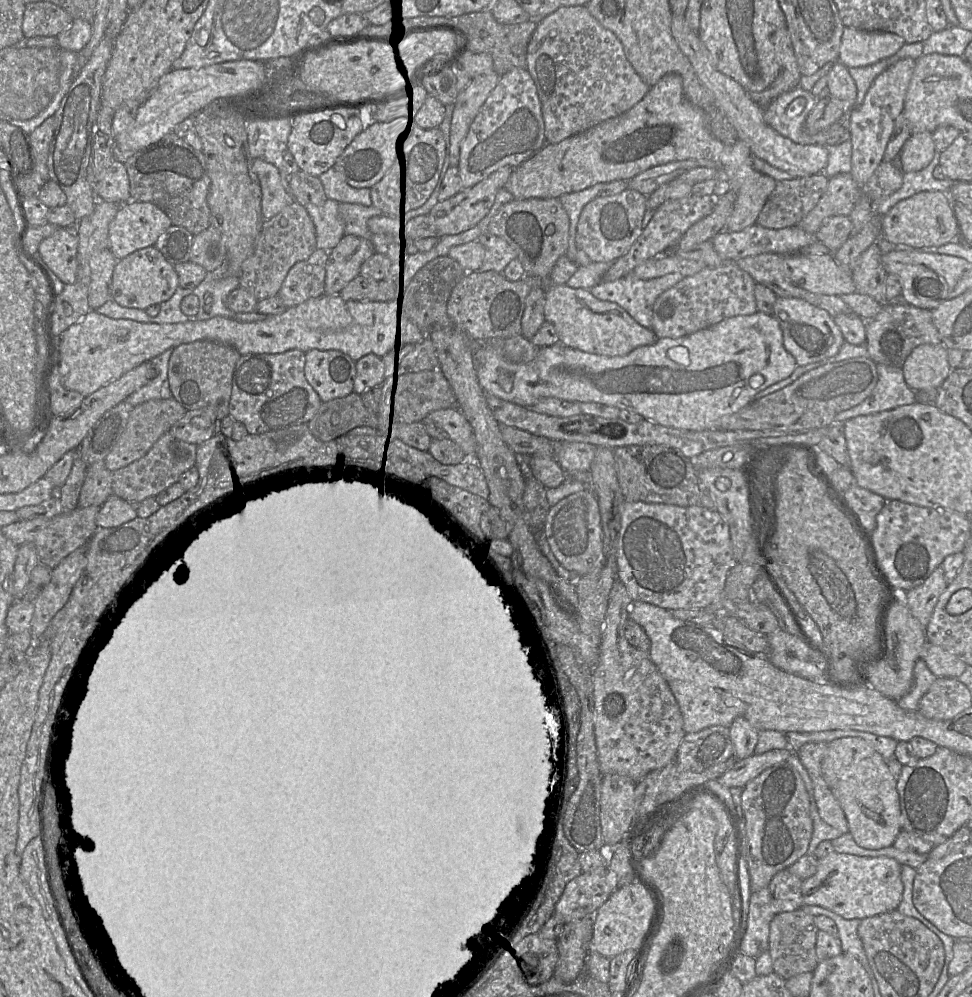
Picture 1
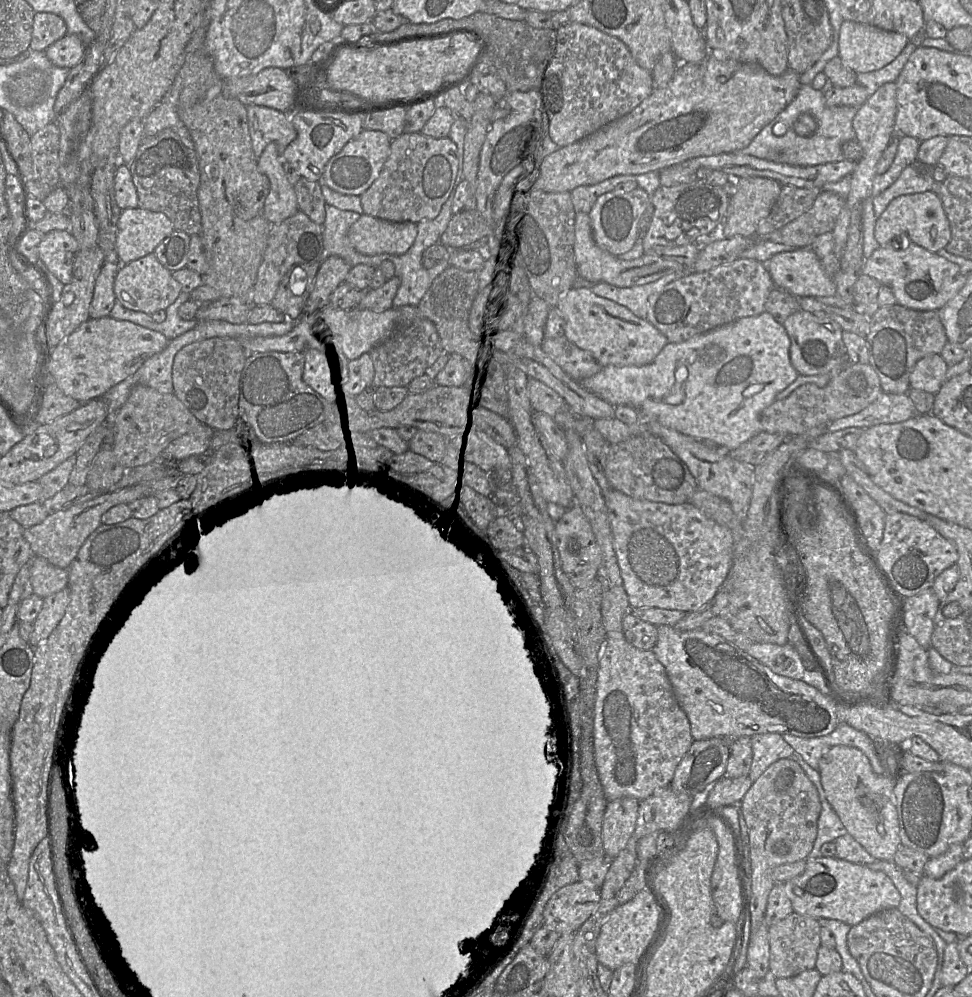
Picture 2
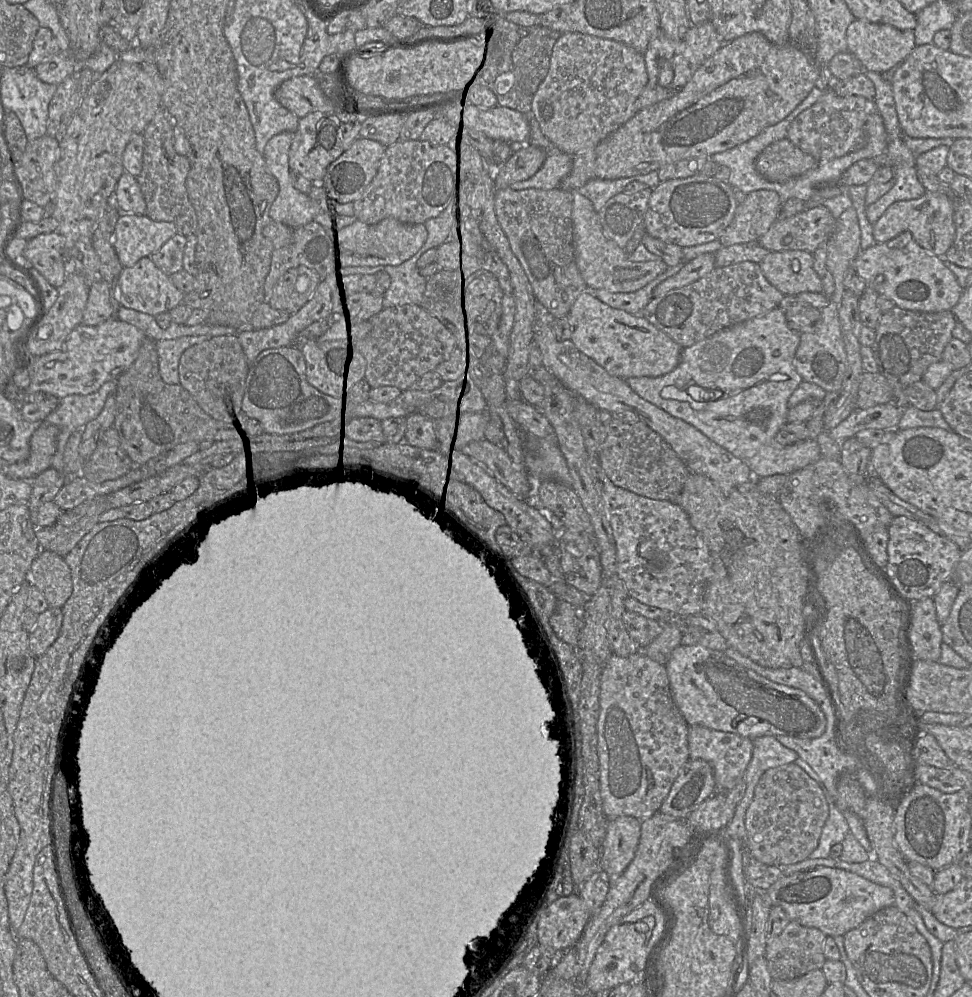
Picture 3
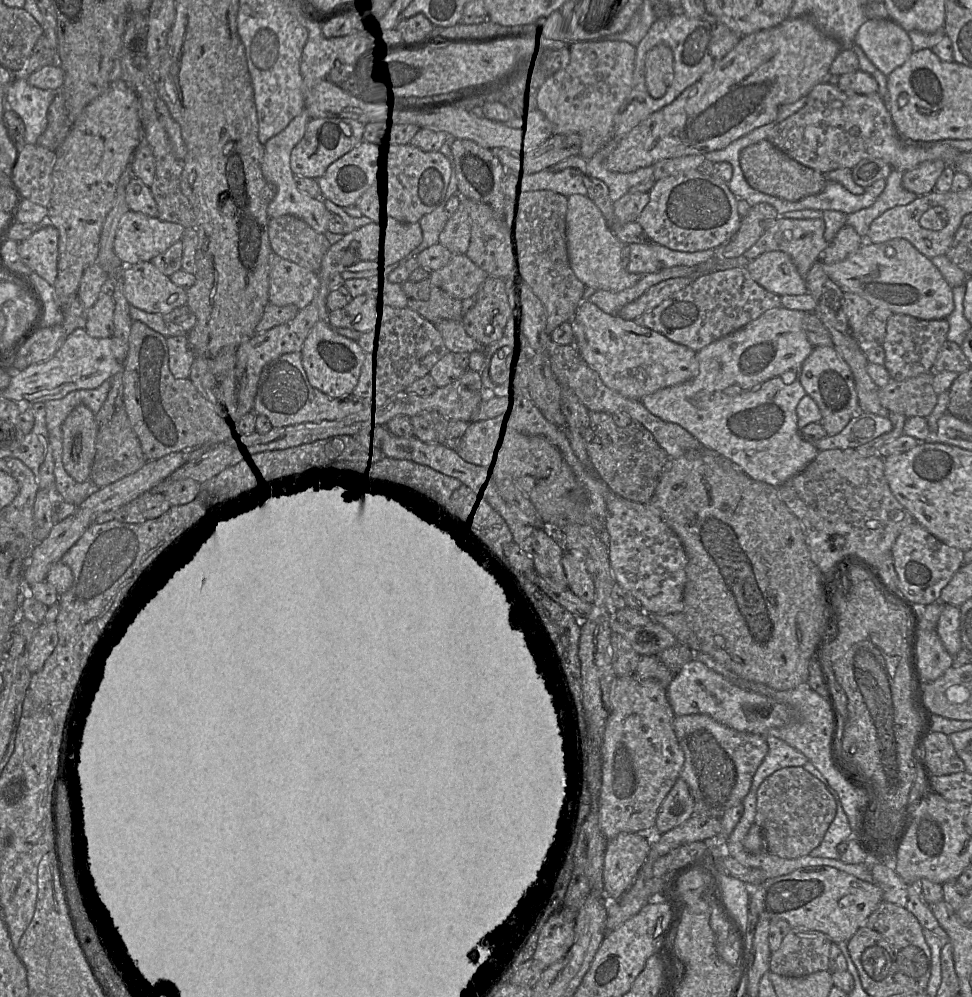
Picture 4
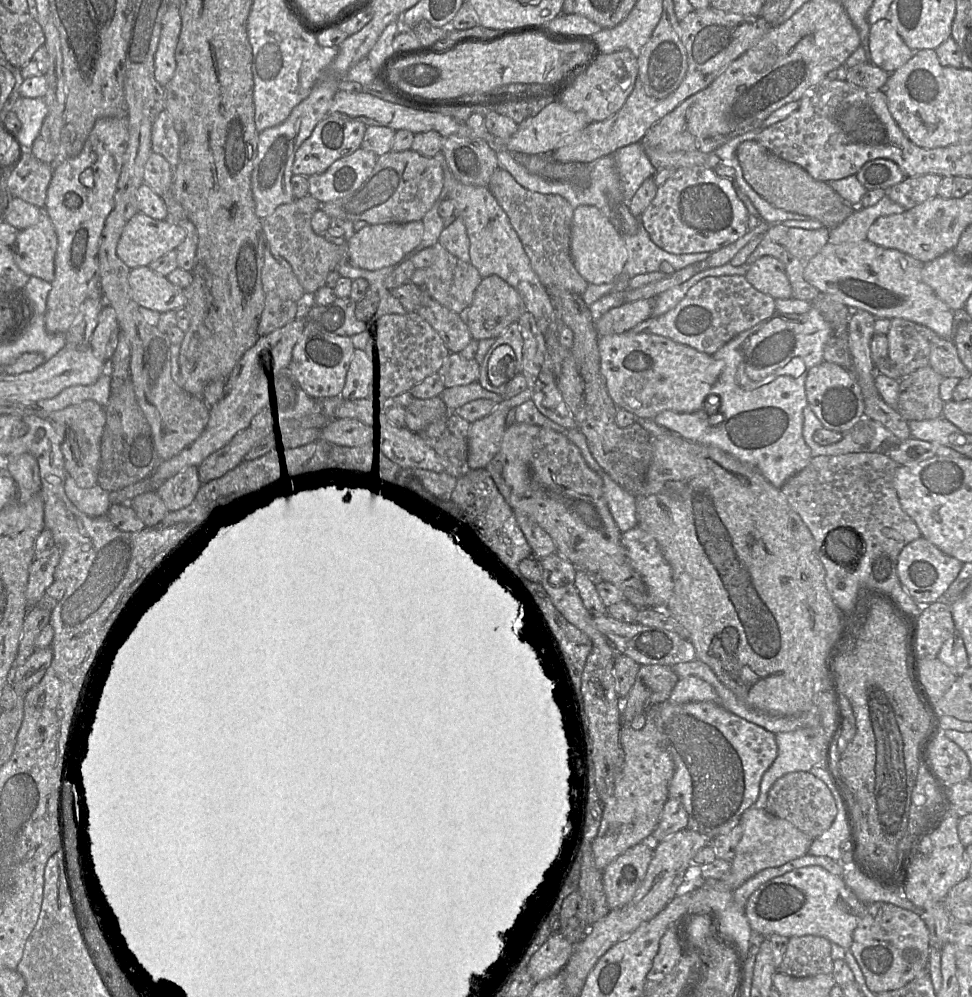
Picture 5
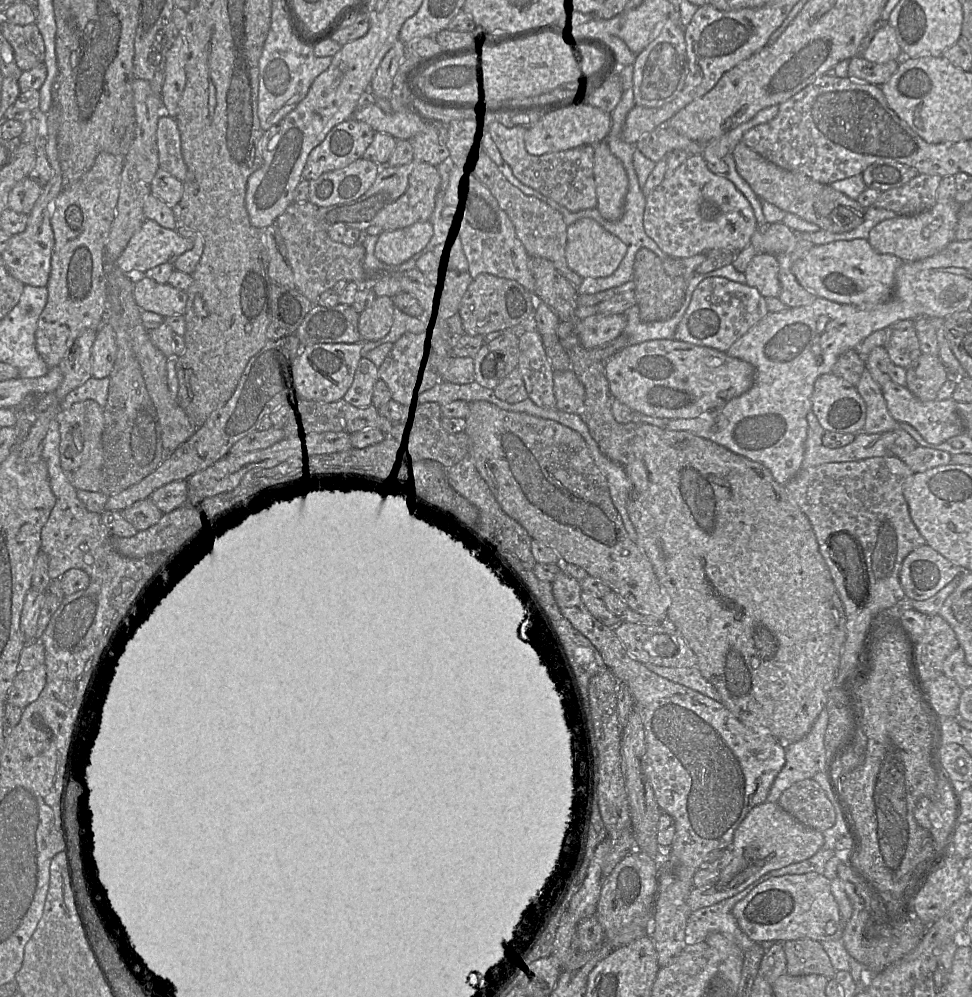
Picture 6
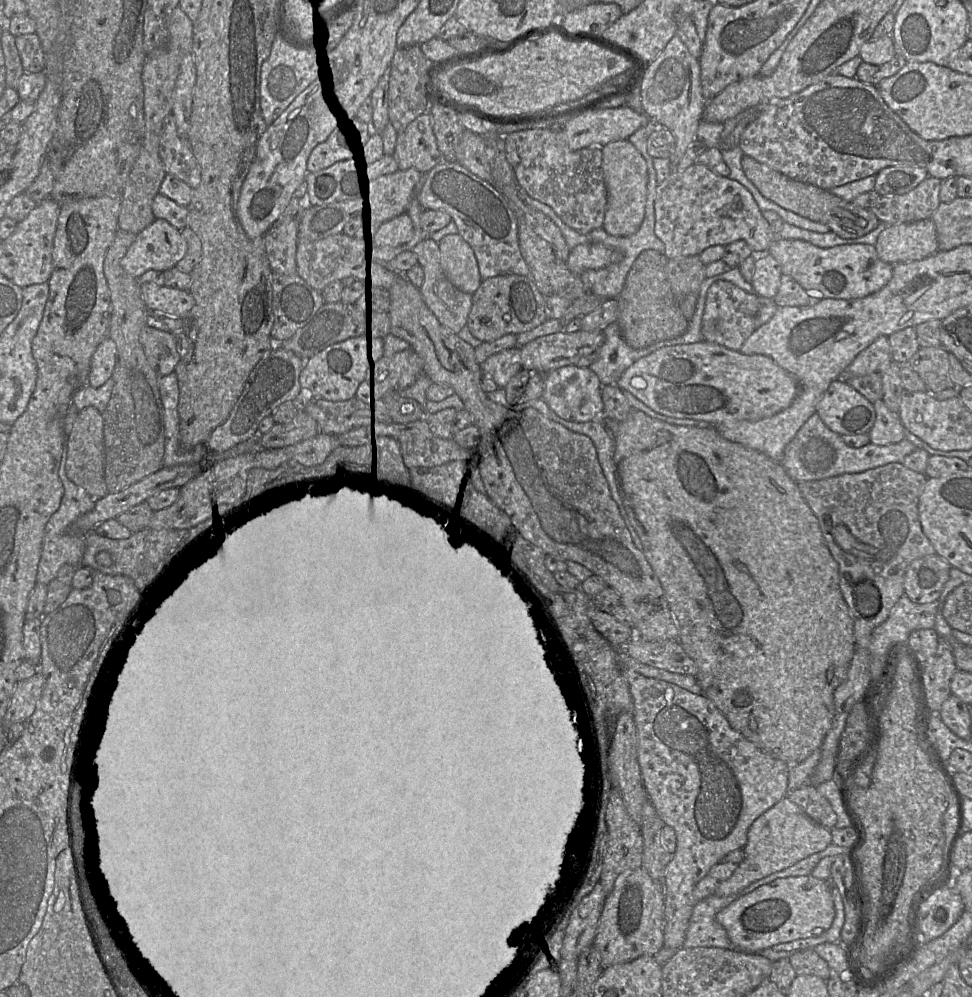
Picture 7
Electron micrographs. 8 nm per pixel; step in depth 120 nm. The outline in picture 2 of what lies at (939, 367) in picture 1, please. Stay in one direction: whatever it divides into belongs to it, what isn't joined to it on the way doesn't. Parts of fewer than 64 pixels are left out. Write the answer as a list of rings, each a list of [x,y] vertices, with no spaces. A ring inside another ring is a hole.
[[[940,354],[928,355],[915,364],[909,376],[910,389],[936,394],[945,382],[948,365]]]

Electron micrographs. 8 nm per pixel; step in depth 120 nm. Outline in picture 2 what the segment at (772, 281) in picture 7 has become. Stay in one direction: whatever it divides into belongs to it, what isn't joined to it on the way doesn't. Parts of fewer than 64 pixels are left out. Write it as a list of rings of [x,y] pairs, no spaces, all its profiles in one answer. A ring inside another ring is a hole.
[[[797,248],[774,254],[765,263],[774,285],[795,297],[826,297],[836,294],[836,284],[824,271],[815,252]]]

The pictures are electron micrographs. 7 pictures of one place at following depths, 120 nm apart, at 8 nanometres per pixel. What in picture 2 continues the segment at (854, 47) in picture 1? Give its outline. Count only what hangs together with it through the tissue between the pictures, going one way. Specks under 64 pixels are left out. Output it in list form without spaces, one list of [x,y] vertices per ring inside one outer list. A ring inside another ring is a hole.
[[[844,21],[840,29],[839,57],[855,73],[873,72],[894,61],[910,39],[895,31],[886,31],[869,24]]]

